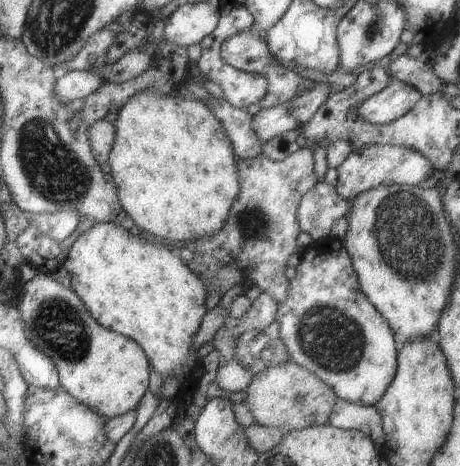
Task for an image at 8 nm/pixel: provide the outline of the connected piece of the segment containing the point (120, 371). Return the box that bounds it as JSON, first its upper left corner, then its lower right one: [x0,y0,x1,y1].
[16,272,151,418]

